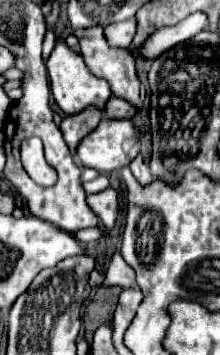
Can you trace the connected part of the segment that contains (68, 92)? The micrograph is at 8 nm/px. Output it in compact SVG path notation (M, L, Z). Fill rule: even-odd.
M62 40L56 42L52 54L48 56L46 62L46 70L48 70L48 78L50 78L50 92L56 100L56 104L66 112L66 114L74 114L76 110L82 112L86 106L96 104L98 108L104 108L104 104L108 102L108 98L112 96L110 86L106 80L96 78L88 72L82 56L78 52L72 52Z

